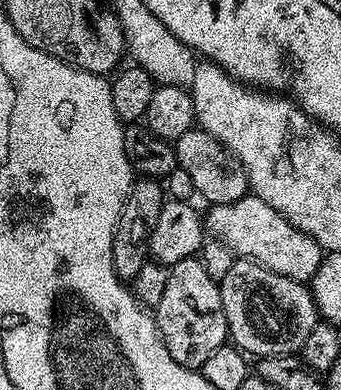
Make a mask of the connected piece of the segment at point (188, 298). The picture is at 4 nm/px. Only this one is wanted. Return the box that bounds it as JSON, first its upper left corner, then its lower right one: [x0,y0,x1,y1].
[153,257,228,369]

